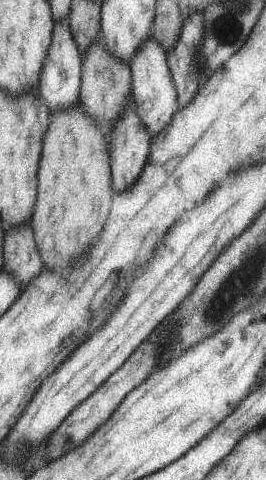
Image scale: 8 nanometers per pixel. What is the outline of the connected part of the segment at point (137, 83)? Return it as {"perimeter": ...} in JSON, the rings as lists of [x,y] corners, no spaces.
{"perimeter":[[[149,36],[142,43],[142,47],[136,51],[136,55],[128,61],[128,67],[131,75],[131,93],[136,101],[138,116],[142,119],[150,137],[156,137],[156,133],[160,133],[160,129],[164,129],[170,123],[172,115],[178,109],[177,95],[166,61],[165,50],[156,39]]]}

